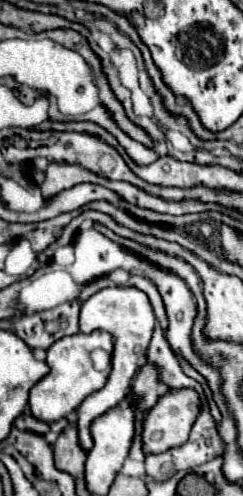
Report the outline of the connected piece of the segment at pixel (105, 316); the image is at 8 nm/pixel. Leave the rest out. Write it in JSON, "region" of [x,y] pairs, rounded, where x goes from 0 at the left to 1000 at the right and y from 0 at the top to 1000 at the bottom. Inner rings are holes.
{"region":[[[440,579],[440,583],[416,583],[407,591],[391,591],[383,599],[366,599],[333,615],[325,659],[333,659],[333,671],[374,671],[391,663],[424,663],[424,667],[465,675],[465,716],[457,716],[449,764],[440,764],[424,784],[366,796],[317,825],[317,837],[325,837],[325,849],[317,849],[325,893],[333,893],[342,909],[366,909],[383,901],[366,857],[391,841],[407,841],[407,837],[440,833],[449,825],[481,821],[481,813],[498,813],[523,800],[531,780],[539,780],[539,764],[572,748],[572,736],[580,736],[580,728],[597,720],[597,708],[613,700],[630,659],[638,659],[638,635],[630,635],[613,603],[588,587],[572,587],[556,579]]]}

